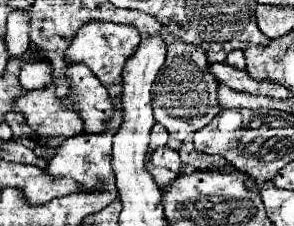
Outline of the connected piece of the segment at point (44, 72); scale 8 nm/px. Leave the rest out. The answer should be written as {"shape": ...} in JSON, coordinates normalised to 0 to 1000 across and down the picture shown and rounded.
{"shape":[[[112,252],[78,279],[71,323],[65,323],[65,367],[78,394],[112,403],[112,394],[153,394],[180,350],[180,296],[160,279],[146,252]]]}

